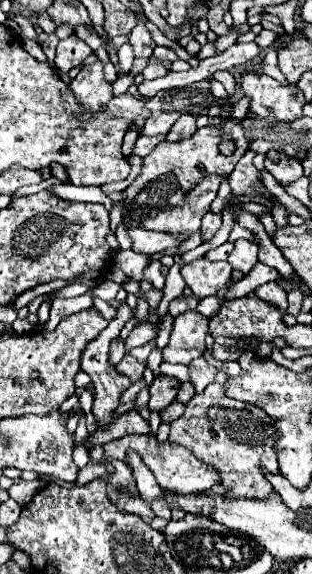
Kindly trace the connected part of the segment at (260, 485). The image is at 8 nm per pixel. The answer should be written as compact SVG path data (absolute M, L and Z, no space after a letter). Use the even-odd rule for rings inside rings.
M209 384L201 394L195 394L187 402L185 412L171 422L169 440L189 448L201 462L215 466L221 484L231 488L227 494L229 498L265 498L273 490L261 472L261 466L269 472L279 472L273 452L277 440L273 420L261 408L227 398L221 384ZM255 446L263 446L263 456Z

